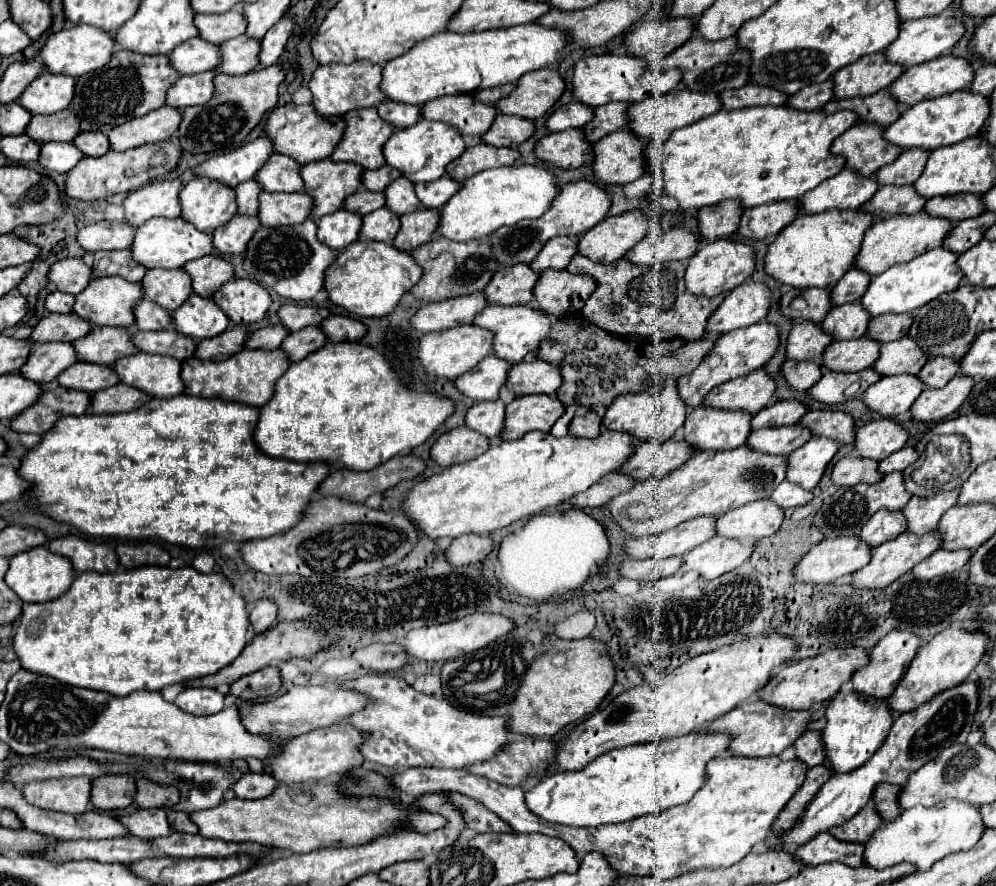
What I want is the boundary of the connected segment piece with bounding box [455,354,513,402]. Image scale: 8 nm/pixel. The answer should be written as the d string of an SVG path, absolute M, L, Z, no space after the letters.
M489 354L473 370L469 370L461 378L457 378L455 384L463 394L473 398L475 402L497 400L499 390L505 384L511 366L513 366L513 362L507 362L495 354Z

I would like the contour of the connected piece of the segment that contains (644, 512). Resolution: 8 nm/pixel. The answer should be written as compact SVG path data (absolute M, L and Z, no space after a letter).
M739 446L735 450L699 450L681 470L663 480L643 480L625 494L619 494L605 508L633 538L661 534L697 516L721 516L757 498L767 498L785 480L787 458Z

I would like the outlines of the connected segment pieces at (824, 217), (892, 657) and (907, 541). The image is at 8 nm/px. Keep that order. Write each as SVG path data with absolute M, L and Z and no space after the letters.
M825 210L819 214L799 214L795 222L789 224L789 228L783 228L777 240L769 246L769 252L765 256L765 270L769 276L779 280L781 284L789 284L795 288L803 288L799 284L809 286L835 286L843 274L855 264L855 258L859 254L865 230L877 220L875 214L863 212L863 210Z
M903 630L889 632L869 652L869 662L853 674L851 678L853 690L865 696L873 696L873 698L887 698L887 694L893 692L893 686L897 686L901 674L905 674L905 670L909 668L909 662L913 660L913 654L917 652L917 648L919 648L919 642L917 638L913 638L913 634L905 634Z
M903 532L901 536L897 536L895 540L889 540L889 542L883 542L881 546L873 548L871 552L871 562L855 572L853 576L853 586L861 586L861 588L883 588L883 586L889 586L893 580L897 580L899 576L903 576L905 572L909 572L913 566L917 566L921 560L925 560L929 554L933 554L939 546L941 546L941 540L943 536L935 532L929 532L929 534L911 534L911 532Z

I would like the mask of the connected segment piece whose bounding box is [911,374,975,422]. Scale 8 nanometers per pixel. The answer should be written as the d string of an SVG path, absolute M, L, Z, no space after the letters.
M959 374L943 388L925 388L911 408L911 416L923 422L939 422L945 416L953 414L967 400L973 386L973 378Z

